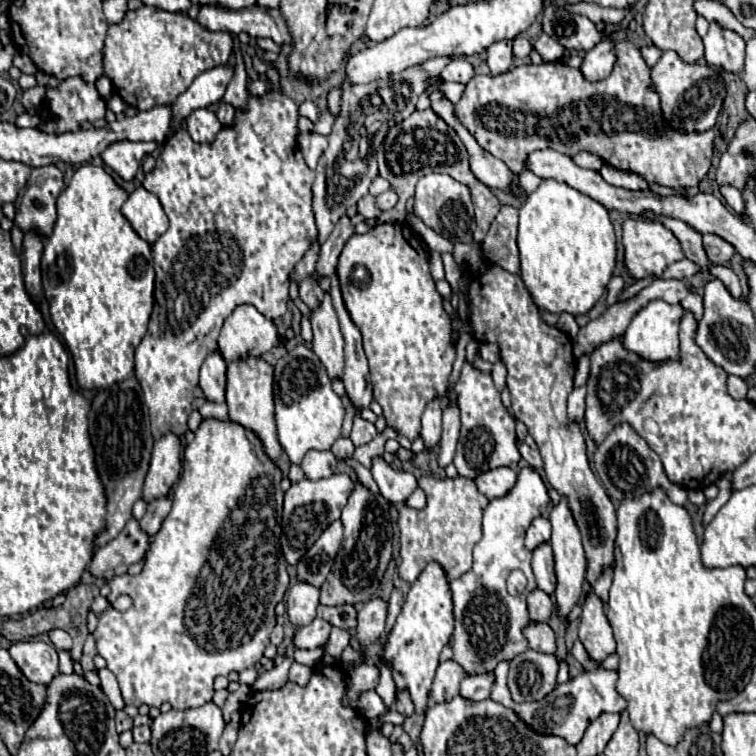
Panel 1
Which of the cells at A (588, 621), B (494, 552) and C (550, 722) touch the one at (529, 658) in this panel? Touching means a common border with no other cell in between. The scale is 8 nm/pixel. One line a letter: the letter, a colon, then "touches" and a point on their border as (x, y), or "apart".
A: apart
B: touches (519, 653)
C: touches (524, 701)

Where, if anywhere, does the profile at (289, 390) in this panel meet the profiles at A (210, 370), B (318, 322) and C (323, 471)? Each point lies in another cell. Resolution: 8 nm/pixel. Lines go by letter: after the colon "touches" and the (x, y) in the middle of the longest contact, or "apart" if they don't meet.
A: apart
B: touches (321, 362)
C: touches (313, 449)

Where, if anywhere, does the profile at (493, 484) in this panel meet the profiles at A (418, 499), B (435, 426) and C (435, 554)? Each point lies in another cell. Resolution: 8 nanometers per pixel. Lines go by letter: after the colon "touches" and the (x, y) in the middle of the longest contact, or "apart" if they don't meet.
A: apart
B: apart
C: touches (478, 491)

